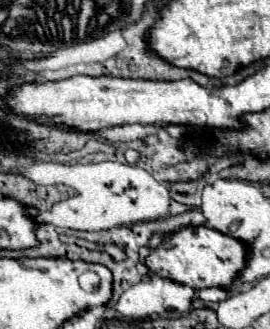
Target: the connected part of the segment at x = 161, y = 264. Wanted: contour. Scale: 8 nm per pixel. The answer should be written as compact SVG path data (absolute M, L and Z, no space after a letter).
M204 225L194 227L182 227L168 235L156 249L150 251L146 257L146 267L150 273L170 279L182 285L188 285L192 289L202 287L230 287L234 279L238 277L240 269L246 261L246 245L230 235L224 235L220 231L208 229Z

